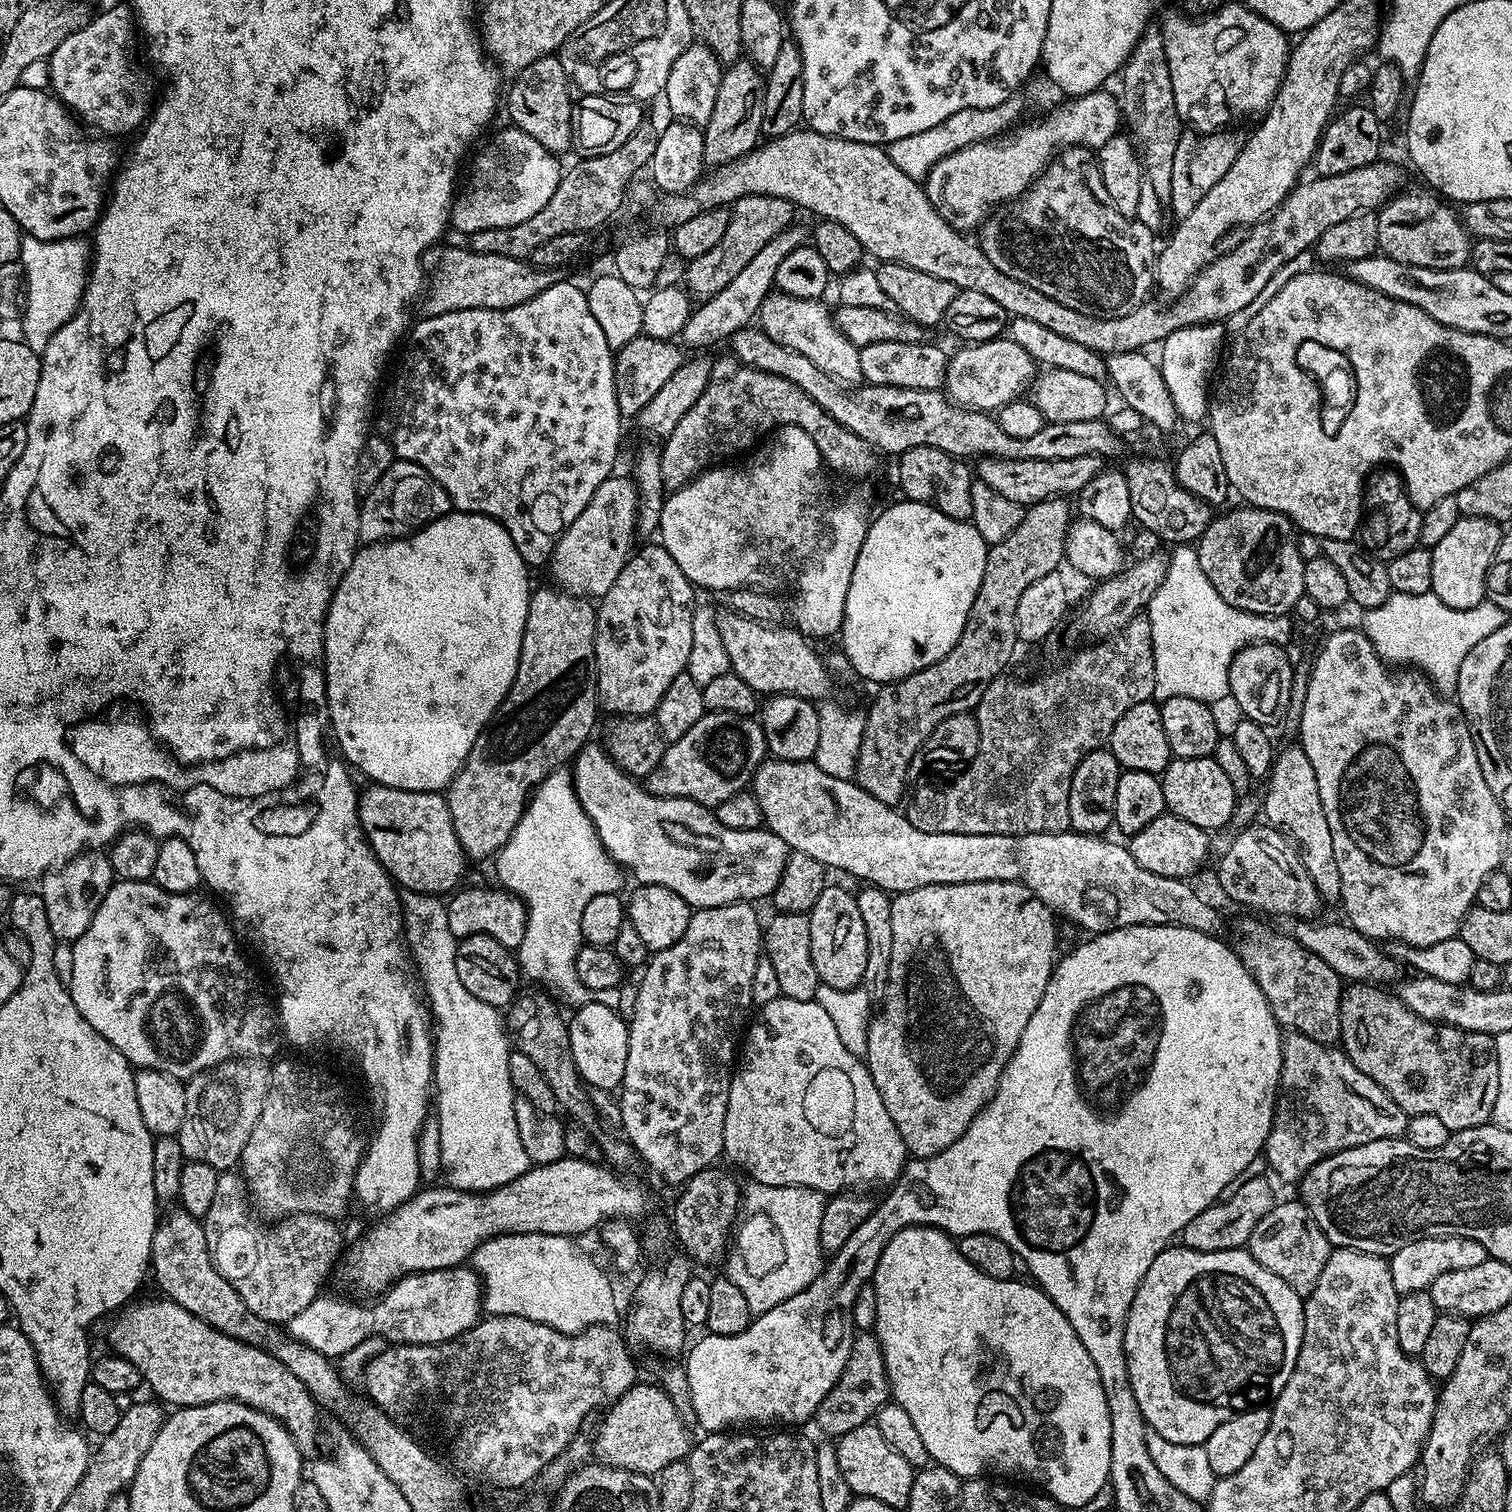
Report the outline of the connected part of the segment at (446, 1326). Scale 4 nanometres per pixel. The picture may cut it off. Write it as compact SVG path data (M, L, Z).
M468 1266L439 1268L433 1272L414 1272L416 1280L404 1284L404 1336L412 1336L412 1344L444 1344L474 1327L482 1316L482 1282Z

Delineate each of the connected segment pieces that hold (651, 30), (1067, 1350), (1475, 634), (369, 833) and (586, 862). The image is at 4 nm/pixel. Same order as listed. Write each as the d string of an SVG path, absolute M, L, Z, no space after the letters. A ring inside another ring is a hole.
M604 7L591 13L590 18L581 23L578 31L563 41L564 45L558 48L560 58L576 58L576 60L596 60L602 56L612 56L614 52L628 52L629 58L634 58L634 71L638 73L639 99L644 102L651 101L652 97L664 91L666 78L670 78L670 70L688 45L686 38L678 38L678 42L672 40L668 46L668 22L660 26L656 20L636 20L636 16L630 16L630 20L624 16L614 16L604 24ZM636 32L640 32L640 48L636 45ZM644 99L644 100L643 100Z
M931 1226L919 1227L904 1228L901 1232L893 1231L878 1258L878 1266L872 1269L870 1277L870 1286L878 1298L874 1335L880 1339L884 1350L891 1399L900 1404L906 1414L910 1414L929 1457L939 1467L950 1470L961 1478L983 1477L987 1468L992 1472L1013 1472L1032 1484L1044 1484L1043 1491L1049 1499L1055 1500L1061 1509L1083 1509L1084 1504L1090 1502L1094 1494L1098 1494L1098 1490L1106 1487L1112 1475L1110 1410L1106 1406L1106 1394L1102 1390L1102 1378L1098 1378L1098 1366L1094 1366L1094 1358L1086 1354L1086 1346L1082 1346L1078 1334L1074 1334L1074 1326L1070 1326L1066 1314L1062 1314L1062 1310L1058 1310L1054 1301L1035 1283L1023 1284L1020 1278L990 1278L962 1258L956 1249L956 1240L947 1232Z
M1432 591L1413 596L1395 593L1382 607L1369 608L1363 616L1362 631L1385 661L1406 660L1407 665L1417 666L1432 681L1436 691L1449 698L1455 697L1458 674L1466 654L1470 654L1482 638L1490 638L1506 619L1504 611L1494 603L1458 610L1446 606Z
M377 784L375 786L368 786L368 789L363 789L362 795L359 797L360 801L360 824L364 827L364 834L368 838L368 845L372 848L372 853L380 860L380 865L388 871L388 875L392 877L393 881L401 889L407 890L412 894L423 894L426 896L434 896L437 898L443 897L443 892L451 893L453 890L461 887L460 879L464 876L464 871L470 865L469 857L466 855L463 845L460 844L460 839L454 828L452 815L448 809L447 799L438 792L411 792L410 790L398 790L397 788L388 788L384 784Z
M567 767L555 768L541 784L536 785L511 836L495 853L495 860L496 876L504 883L501 885L519 898L526 909L524 937L518 949L521 973L527 979L529 976L540 984L549 984L558 995L565 996L572 1006L589 1003L594 993L580 981L576 969L578 950L584 944L582 910L586 910L590 898L598 898L598 894L619 893L621 873L600 847L596 838L596 828L584 814L584 808L581 807L572 787L572 775Z

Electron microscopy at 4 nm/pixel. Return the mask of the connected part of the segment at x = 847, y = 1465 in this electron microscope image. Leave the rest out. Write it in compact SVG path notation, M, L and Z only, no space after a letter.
M869 1422L850 1430L835 1441L838 1454L838 1470L842 1470L842 1478L846 1478L846 1486L857 1497L869 1496L875 1500L886 1502L893 1510L904 1510L908 1507L910 1486L914 1469L898 1450L890 1447L890 1442L882 1438L875 1423Z

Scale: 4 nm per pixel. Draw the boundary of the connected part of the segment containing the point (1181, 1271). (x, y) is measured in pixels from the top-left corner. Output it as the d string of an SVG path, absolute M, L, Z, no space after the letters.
M1169 1246L1150 1262L1150 1270L1142 1278L1138 1290L1132 1299L1132 1305L1124 1327L1124 1353L1128 1359L1128 1381L1134 1390L1134 1398L1138 1398L1140 1412L1144 1423L1151 1431L1162 1434L1170 1442L1179 1444L1204 1444L1214 1434L1222 1422L1238 1412L1247 1412L1271 1401L1286 1386L1294 1366L1298 1362L1298 1350L1302 1346L1304 1333L1304 1300L1278 1274L1270 1274L1266 1266L1262 1266L1244 1248L1234 1250L1218 1250L1217 1252L1199 1252L1183 1246Z

